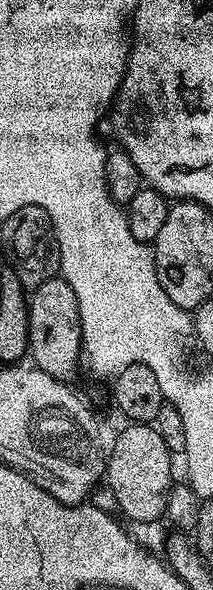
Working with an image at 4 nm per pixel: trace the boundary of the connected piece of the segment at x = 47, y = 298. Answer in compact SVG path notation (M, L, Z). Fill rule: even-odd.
M61 278L45 280L39 288L33 289L29 293L28 303L28 330L30 331L30 346L28 349L29 359L42 372L47 372L49 376L54 376L57 380L70 378L77 368L80 368L80 357L82 355L82 319L78 313L78 303L76 294L72 286Z

